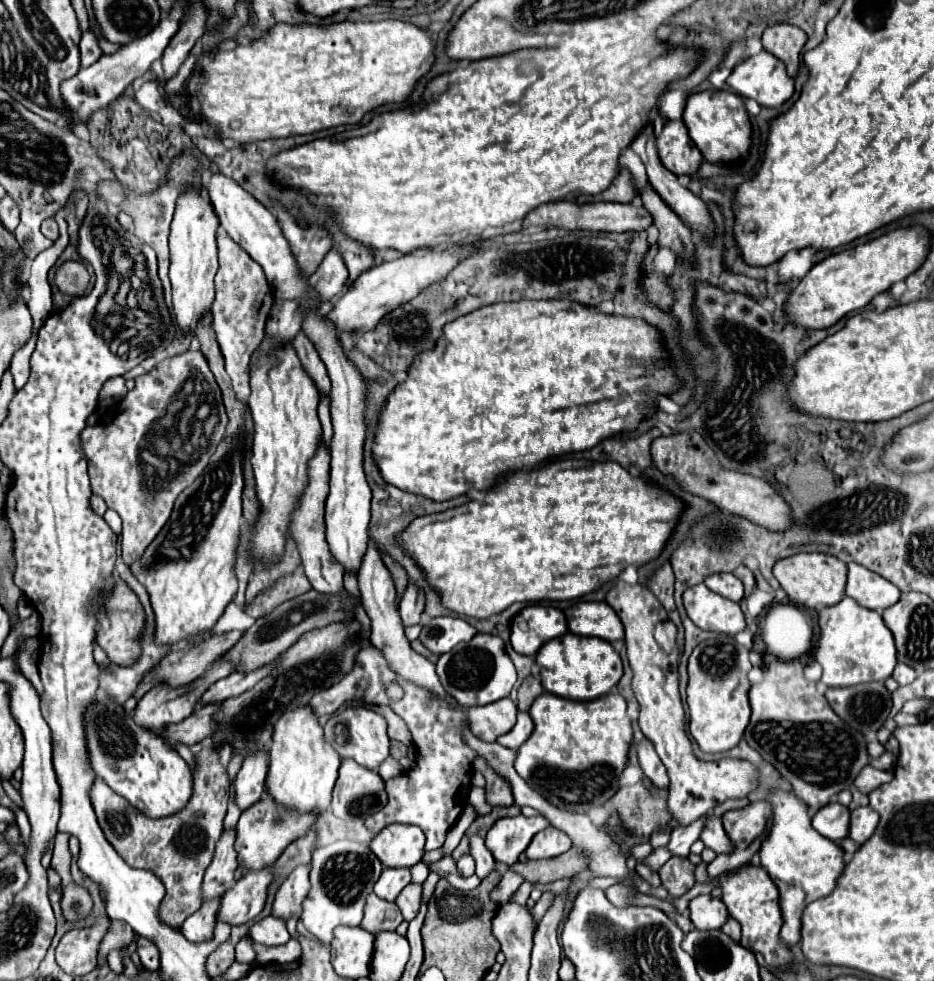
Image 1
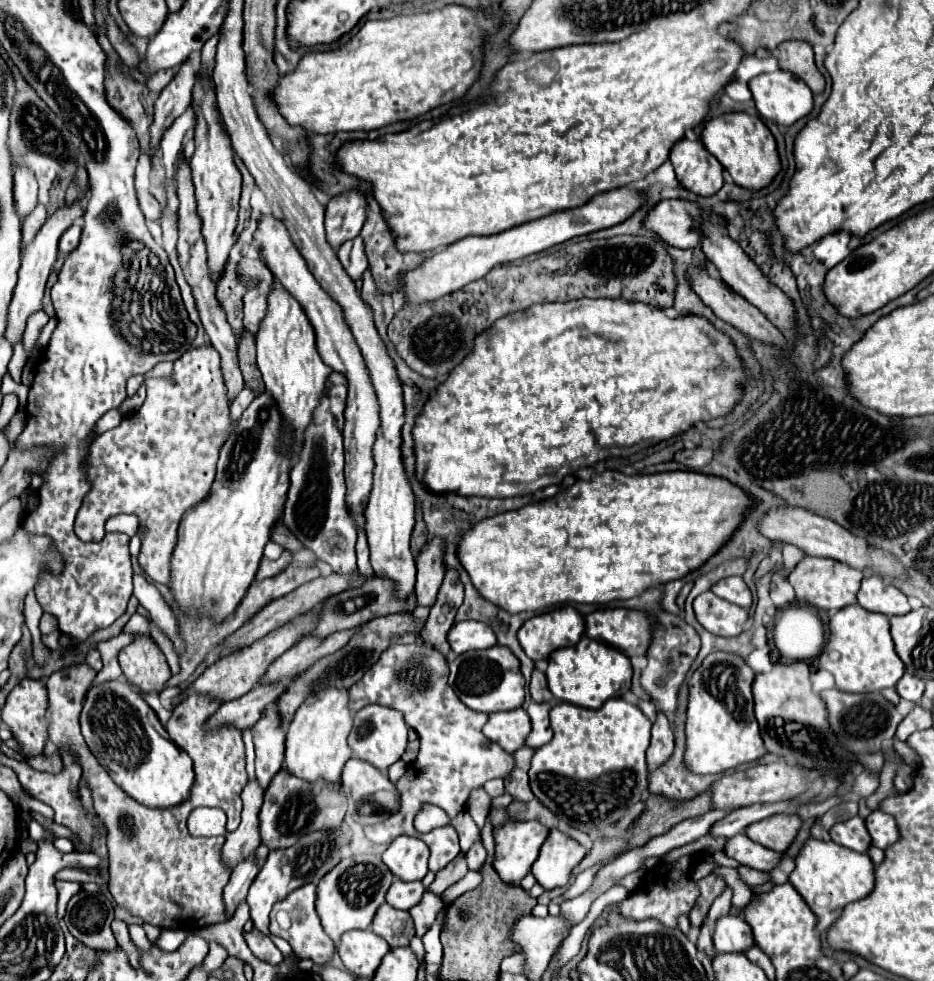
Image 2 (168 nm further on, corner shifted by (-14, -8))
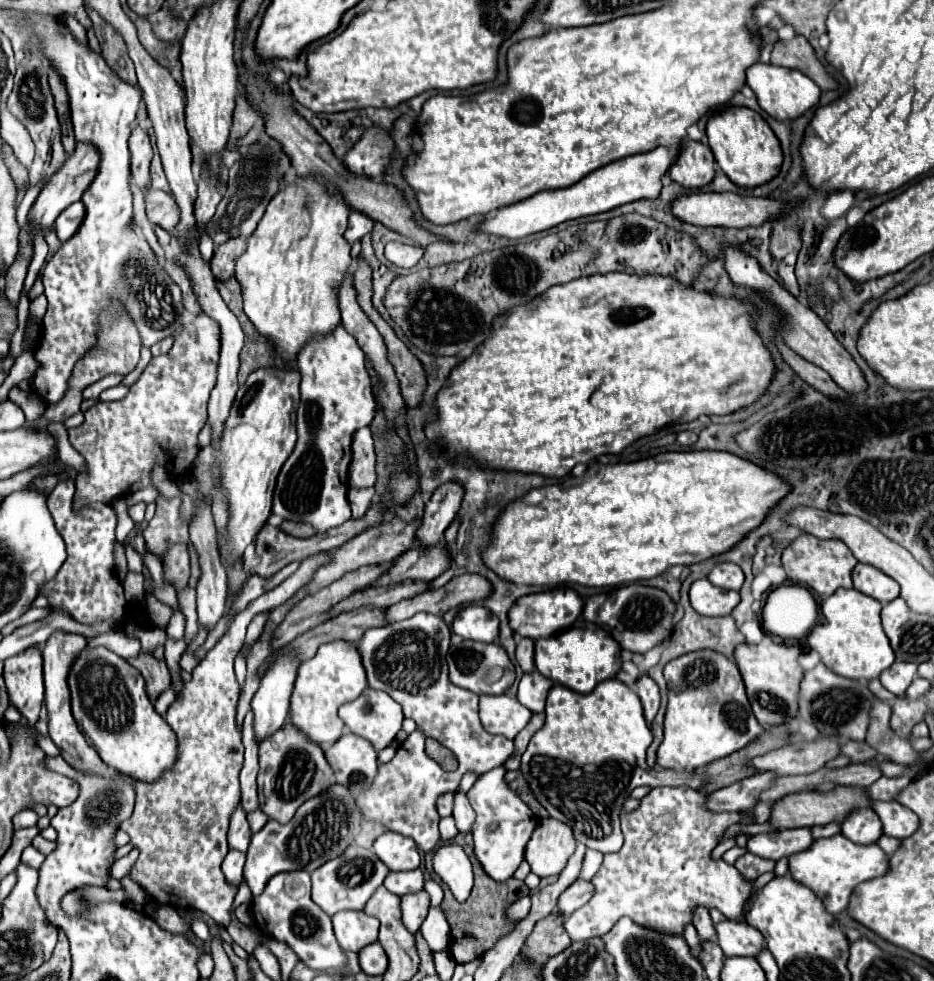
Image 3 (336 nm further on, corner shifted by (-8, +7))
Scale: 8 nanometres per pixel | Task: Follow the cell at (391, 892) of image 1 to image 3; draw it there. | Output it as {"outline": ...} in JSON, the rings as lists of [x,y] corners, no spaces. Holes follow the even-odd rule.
{"outline":[[[420,868],[410,872],[388,872],[384,886],[396,896],[418,892],[424,886],[424,874]]]}

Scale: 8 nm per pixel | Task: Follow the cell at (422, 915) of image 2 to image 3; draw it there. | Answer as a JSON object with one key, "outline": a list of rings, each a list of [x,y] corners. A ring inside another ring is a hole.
{"outline":[[[426,890],[414,892],[414,894],[406,894],[402,896],[402,916],[404,916],[404,926],[416,934],[420,924],[424,922],[426,914],[430,908],[430,896]]]}

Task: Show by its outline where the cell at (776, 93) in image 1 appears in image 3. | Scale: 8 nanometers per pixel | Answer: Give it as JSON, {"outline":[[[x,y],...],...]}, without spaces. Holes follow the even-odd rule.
{"outline":[[[762,62],[752,64],[746,70],[746,84],[754,90],[760,108],[776,120],[798,118],[808,108],[812,108],[820,98],[820,88],[810,78],[806,78],[802,72],[782,68],[782,66],[774,66],[774,64],[762,64]]]}

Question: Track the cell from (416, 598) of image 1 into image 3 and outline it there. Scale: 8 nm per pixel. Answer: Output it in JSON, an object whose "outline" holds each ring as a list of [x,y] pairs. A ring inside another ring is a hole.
{"outline":[[[444,484],[426,502],[422,522],[416,530],[418,546],[436,546],[444,538],[444,530],[454,522],[458,512],[458,500],[462,500],[462,488],[458,484]]]}

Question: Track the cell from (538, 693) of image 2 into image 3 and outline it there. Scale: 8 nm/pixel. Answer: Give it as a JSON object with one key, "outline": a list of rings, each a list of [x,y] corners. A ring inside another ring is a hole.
{"outline":[[[520,638],[516,646],[516,660],[524,672],[534,672],[534,640]]]}

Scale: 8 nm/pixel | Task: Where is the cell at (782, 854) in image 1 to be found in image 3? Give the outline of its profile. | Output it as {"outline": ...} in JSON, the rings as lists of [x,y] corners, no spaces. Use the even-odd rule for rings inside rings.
{"outline":[[[836,834],[830,838],[818,838],[812,842],[812,846],[808,850],[788,856],[788,868],[790,868],[790,876],[796,882],[810,888],[822,900],[826,912],[838,914],[838,912],[846,910],[848,898],[856,884],[886,874],[888,856],[876,844],[860,846],[860,844],[850,842],[844,836]]]}

